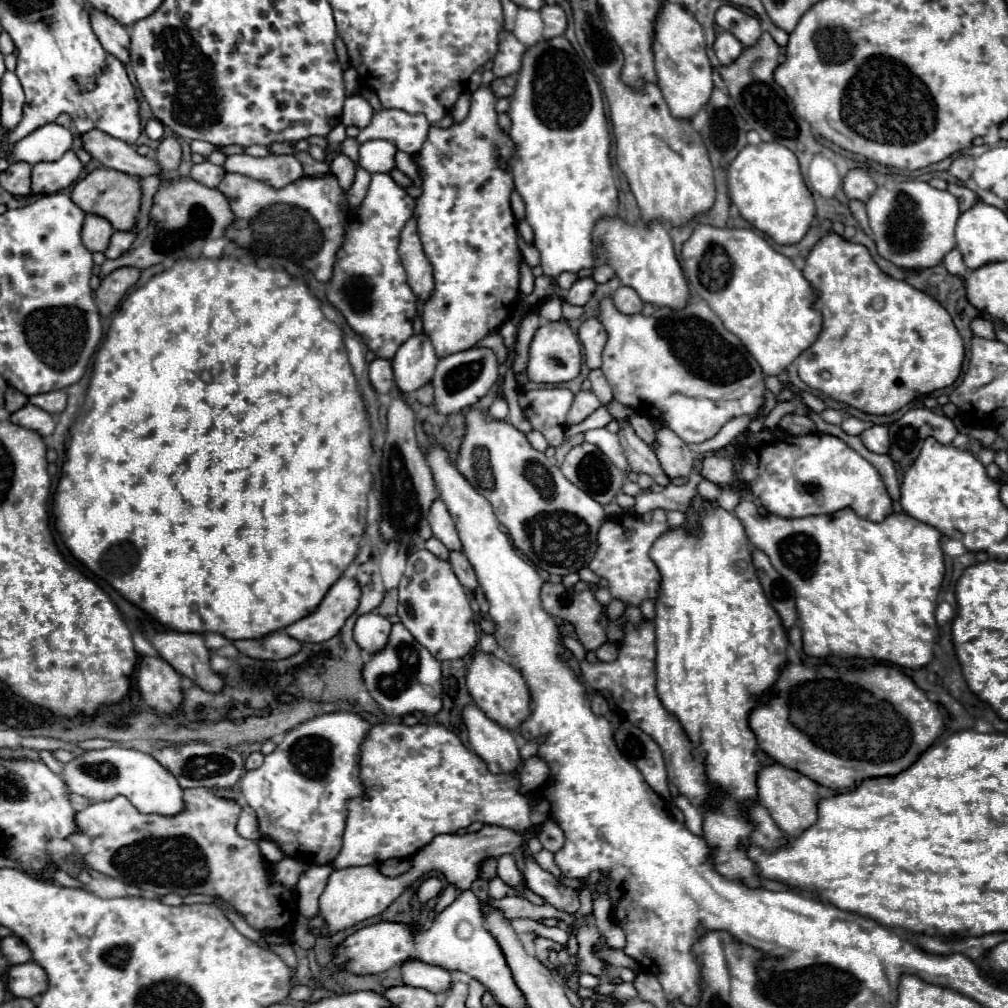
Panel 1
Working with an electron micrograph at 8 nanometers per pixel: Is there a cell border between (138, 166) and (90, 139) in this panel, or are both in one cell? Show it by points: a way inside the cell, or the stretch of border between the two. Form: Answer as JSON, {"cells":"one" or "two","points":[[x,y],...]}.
{"cells":"one","points":[[116,146]]}

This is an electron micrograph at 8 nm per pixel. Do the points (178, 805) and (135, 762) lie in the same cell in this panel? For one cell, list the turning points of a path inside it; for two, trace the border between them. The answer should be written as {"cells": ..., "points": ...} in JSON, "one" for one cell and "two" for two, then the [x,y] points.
{"cells":"one","points":[[157,787]]}

